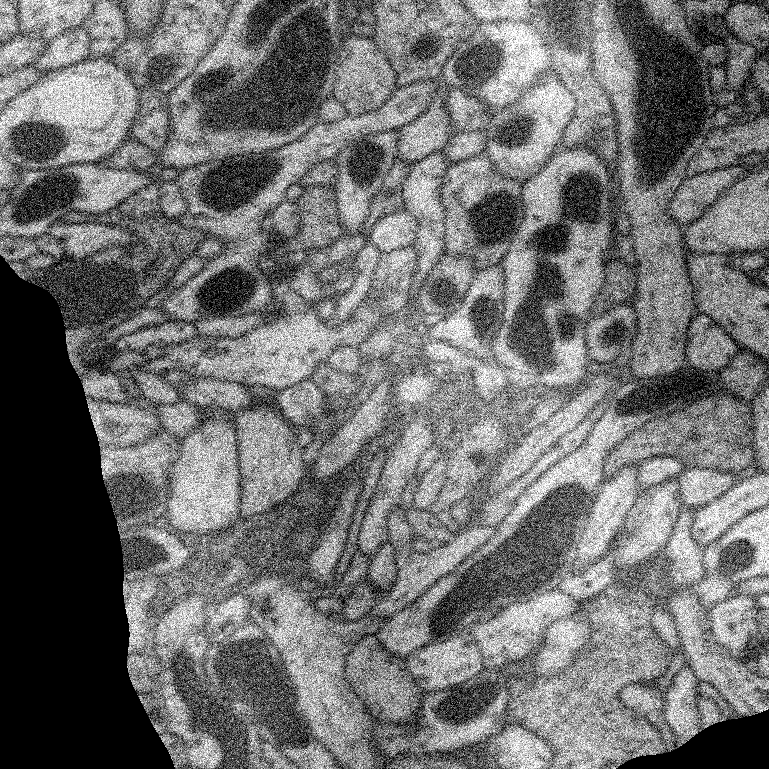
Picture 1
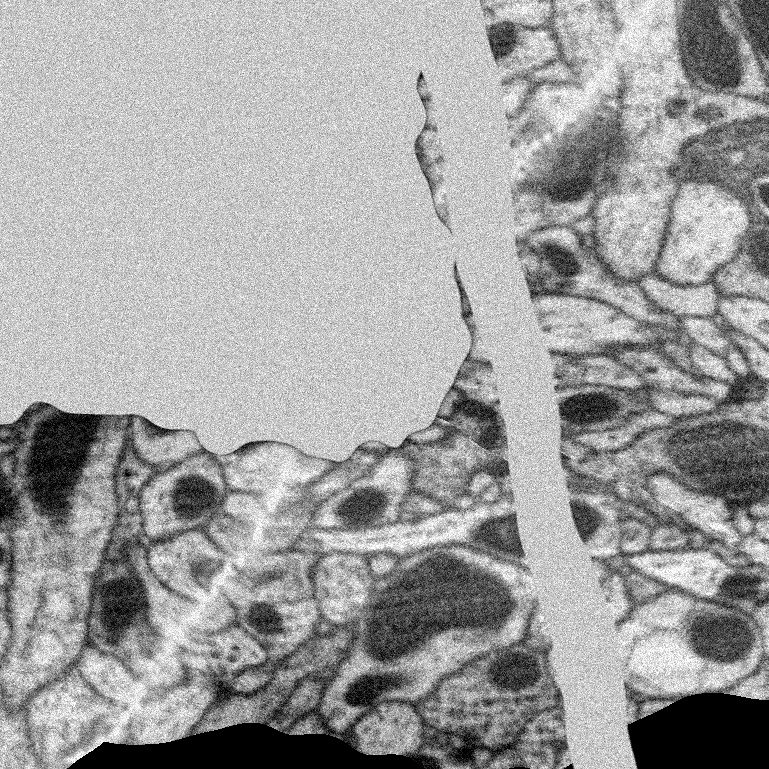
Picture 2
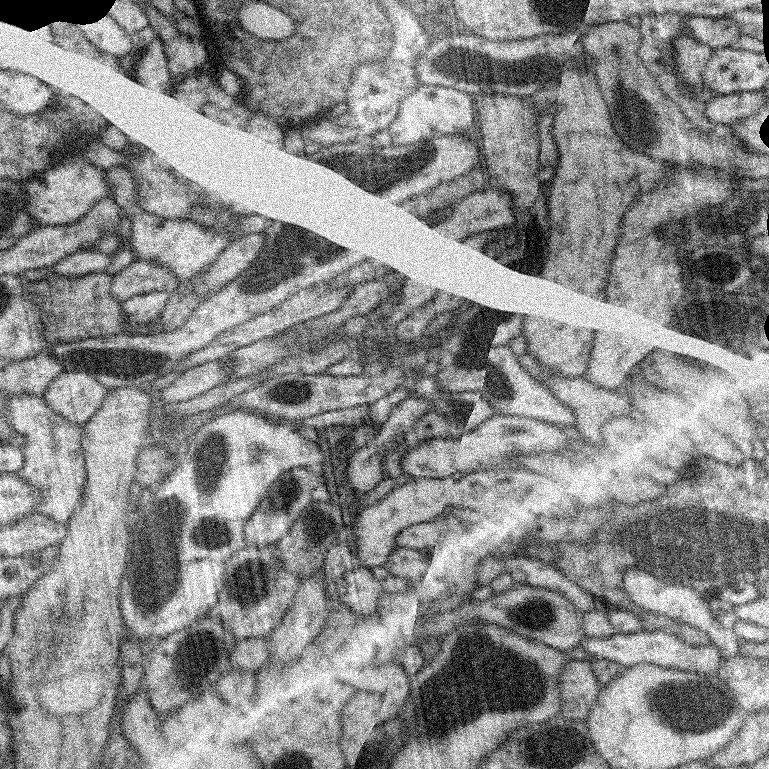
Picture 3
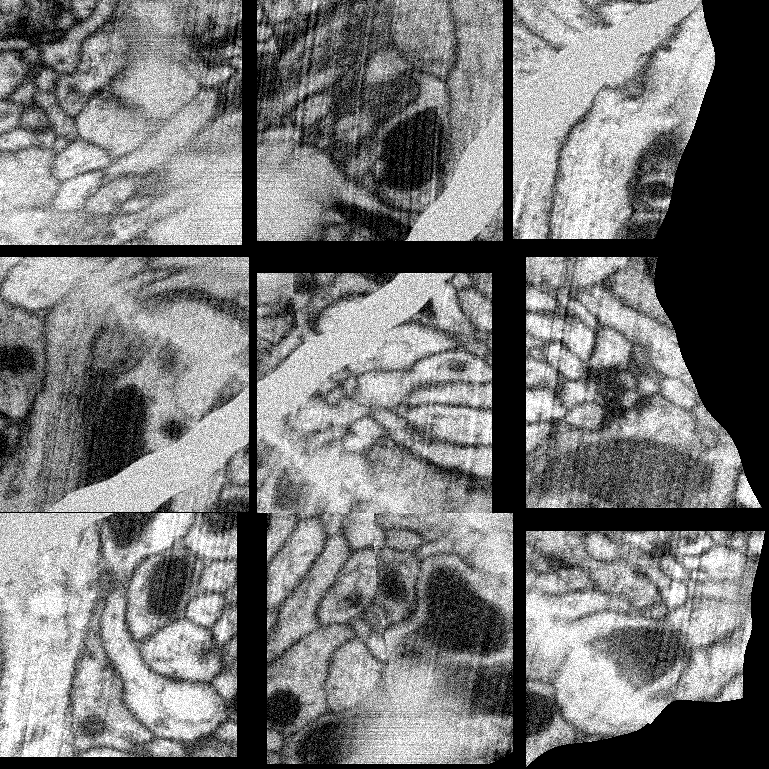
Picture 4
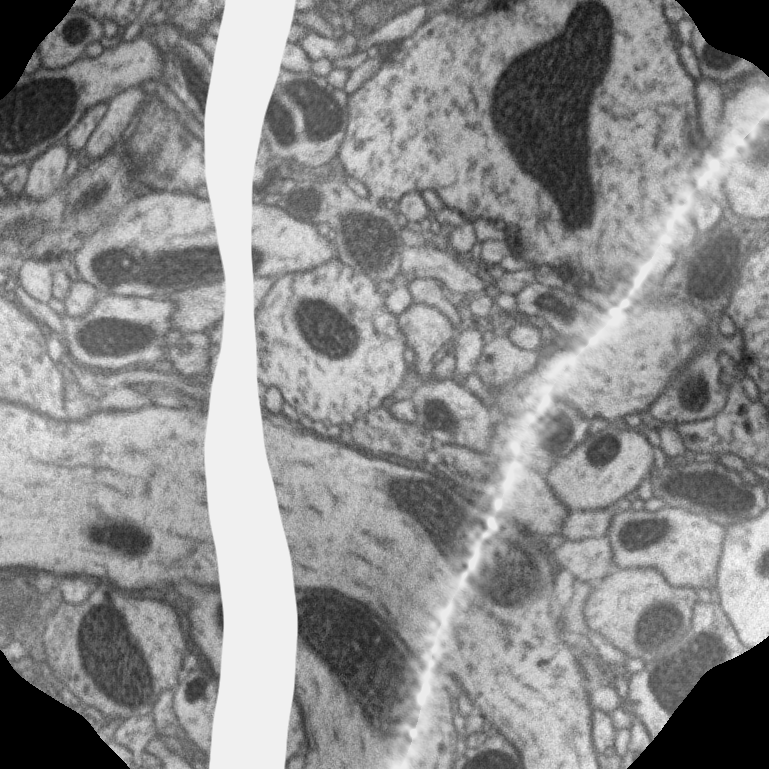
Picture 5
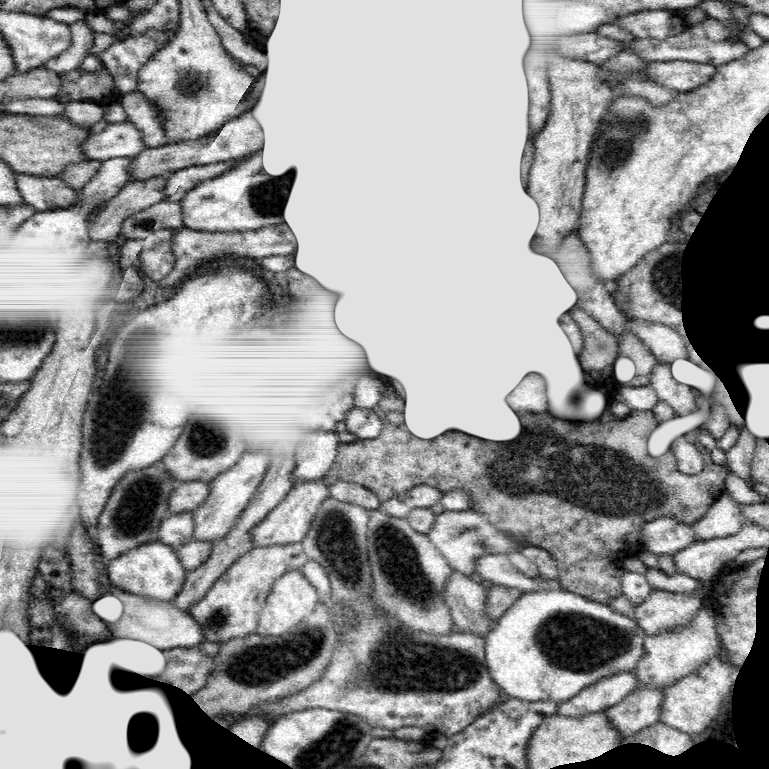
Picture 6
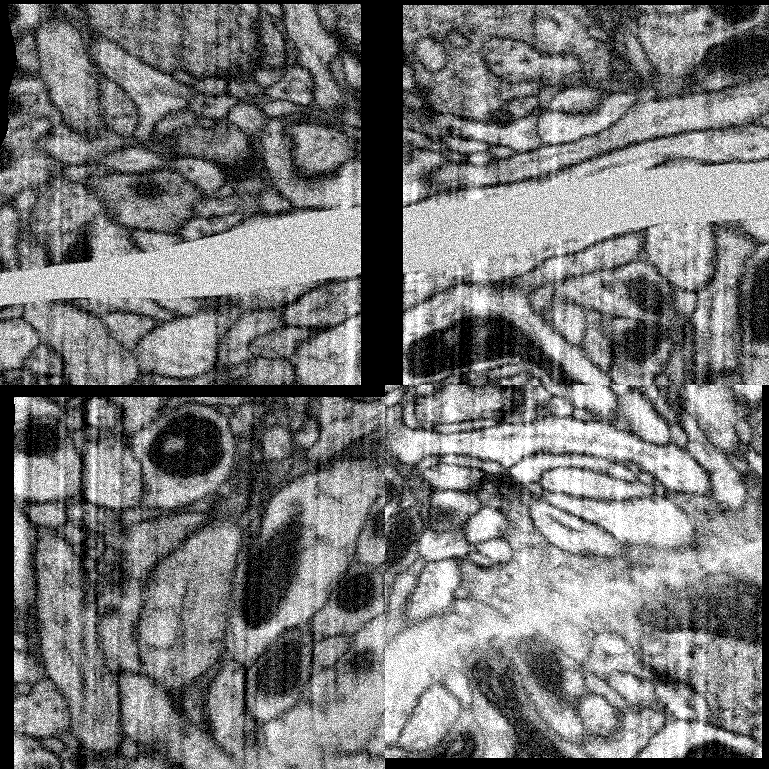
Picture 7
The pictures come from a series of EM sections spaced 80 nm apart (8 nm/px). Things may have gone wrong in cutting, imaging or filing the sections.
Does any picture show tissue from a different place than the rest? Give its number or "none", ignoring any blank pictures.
5

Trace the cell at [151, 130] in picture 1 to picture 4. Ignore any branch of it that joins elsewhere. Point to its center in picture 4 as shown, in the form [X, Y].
[542, 655]

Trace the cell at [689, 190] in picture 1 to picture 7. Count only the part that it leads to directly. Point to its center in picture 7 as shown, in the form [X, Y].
[111, 476]

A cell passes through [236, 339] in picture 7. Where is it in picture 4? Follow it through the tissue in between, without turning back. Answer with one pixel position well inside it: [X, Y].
[109, 198]

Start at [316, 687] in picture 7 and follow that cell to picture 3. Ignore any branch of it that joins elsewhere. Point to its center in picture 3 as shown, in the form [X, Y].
[235, 687]

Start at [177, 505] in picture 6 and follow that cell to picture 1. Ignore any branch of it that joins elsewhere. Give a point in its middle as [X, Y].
[467, 144]

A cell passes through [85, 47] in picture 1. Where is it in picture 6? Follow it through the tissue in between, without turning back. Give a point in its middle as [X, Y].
[613, 690]

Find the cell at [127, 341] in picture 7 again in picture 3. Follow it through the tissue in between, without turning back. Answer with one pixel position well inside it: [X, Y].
[31, 376]

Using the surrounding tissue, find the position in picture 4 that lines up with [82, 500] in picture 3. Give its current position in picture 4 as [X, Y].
[41, 388]

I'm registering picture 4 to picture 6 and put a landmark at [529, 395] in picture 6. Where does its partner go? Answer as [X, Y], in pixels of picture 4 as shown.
[544, 397]

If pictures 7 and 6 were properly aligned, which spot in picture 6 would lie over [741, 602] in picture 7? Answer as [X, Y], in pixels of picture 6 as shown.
[593, 467]

